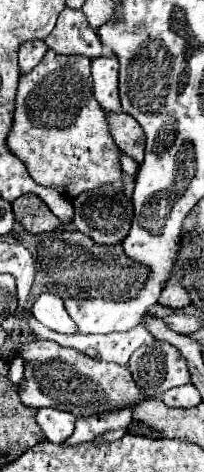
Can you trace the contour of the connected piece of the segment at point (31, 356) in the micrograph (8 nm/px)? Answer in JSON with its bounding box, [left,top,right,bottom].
[18,339,146,417]

